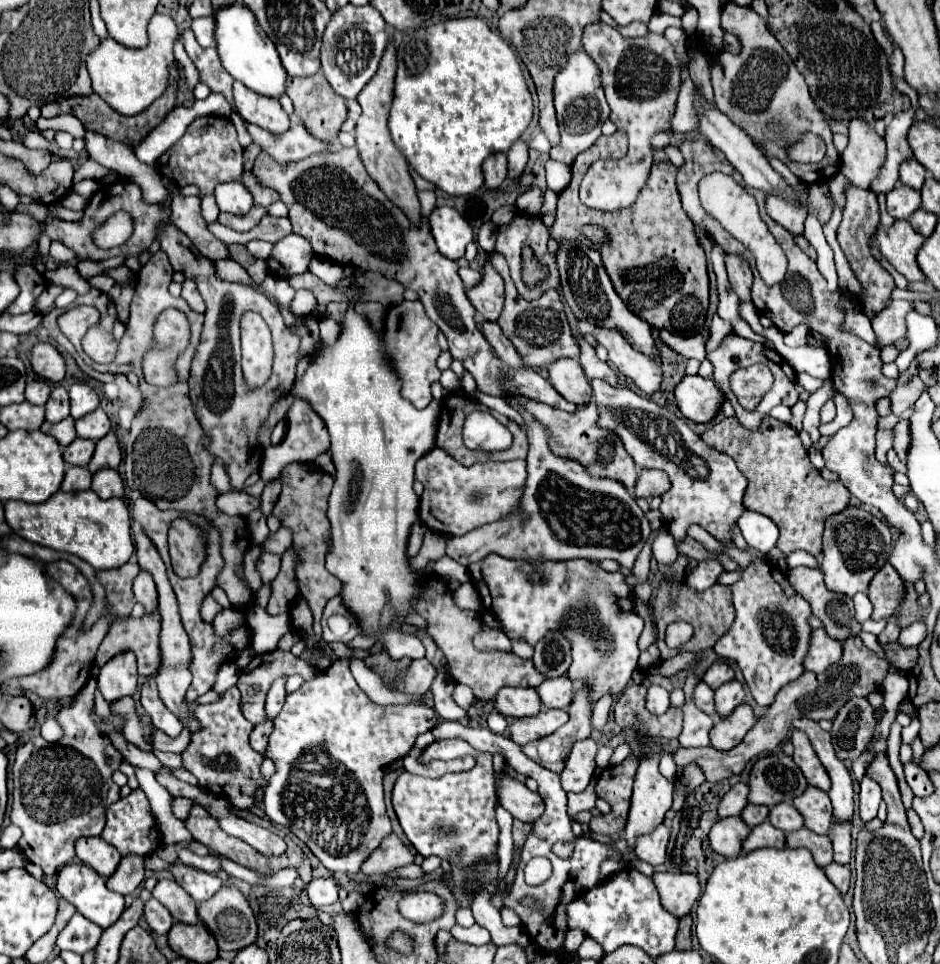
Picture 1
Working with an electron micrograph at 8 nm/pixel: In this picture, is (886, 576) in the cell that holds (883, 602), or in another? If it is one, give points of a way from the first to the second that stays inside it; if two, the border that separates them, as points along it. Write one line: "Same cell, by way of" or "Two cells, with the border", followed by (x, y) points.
Same cell, by way of (879, 588)

